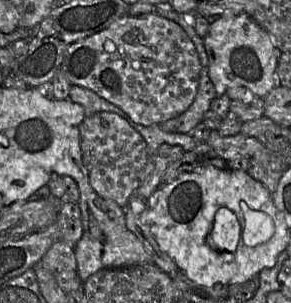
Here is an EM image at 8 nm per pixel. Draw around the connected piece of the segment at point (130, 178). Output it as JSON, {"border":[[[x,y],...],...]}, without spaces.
{"border":[[[97,112],[80,125],[82,161],[95,192],[123,208],[143,182],[143,172],[149,157],[144,138],[122,117],[112,112]]]}

